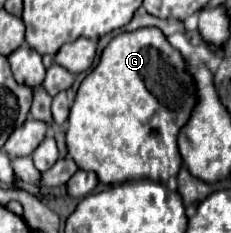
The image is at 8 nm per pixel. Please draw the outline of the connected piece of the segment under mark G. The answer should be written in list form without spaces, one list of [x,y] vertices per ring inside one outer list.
[[[142,27],[132,33],[116,35],[100,55],[98,65],[80,83],[68,117],[66,147],[76,165],[94,171],[100,183],[122,183],[128,179],[152,179],[166,183],[182,165],[176,137],[196,105],[194,83],[186,73],[184,57],[174,49],[160,29]]]

